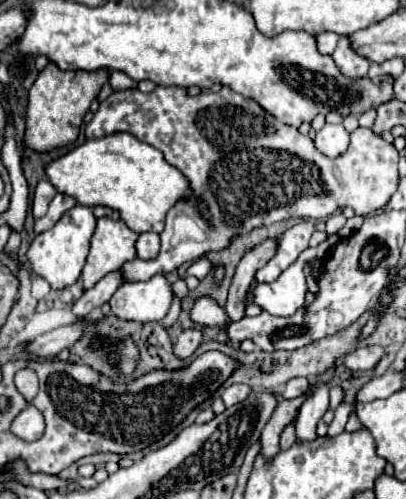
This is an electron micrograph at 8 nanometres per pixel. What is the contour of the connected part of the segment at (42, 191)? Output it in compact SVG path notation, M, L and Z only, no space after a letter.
M42 180L38 182L36 190L34 190L34 200L32 200L32 214L34 218L40 218L46 214L52 198L56 196L56 188L48 182L48 180Z

